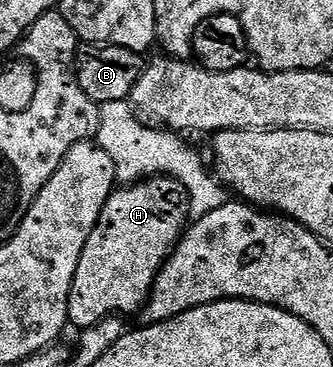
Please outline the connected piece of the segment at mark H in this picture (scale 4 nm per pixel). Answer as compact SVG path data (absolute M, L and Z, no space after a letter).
M157 176L112 191L102 216L82 248L78 272L68 297L68 321L74 327L97 326L104 318L143 310L164 261L176 249L190 222L186 188L178 180Z

